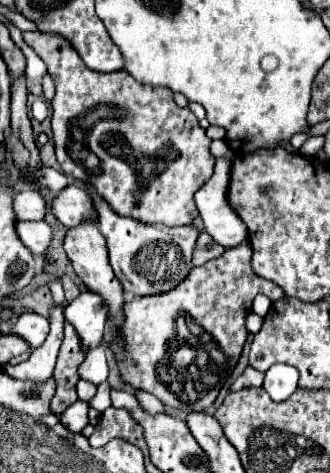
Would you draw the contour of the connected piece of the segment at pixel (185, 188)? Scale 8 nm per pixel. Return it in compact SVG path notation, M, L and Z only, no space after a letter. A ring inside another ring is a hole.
M24 33L24 41L38 53L56 81L56 95L52 99L52 133L62 171L76 181L94 185L98 195L104 197L122 217L132 217L142 223L162 223L168 227L192 225L198 217L194 193L210 179L210 173L214 173L214 157L208 149L210 139L198 125L196 115L188 107L178 107L170 89L142 85L126 71L98 73L88 69L72 45L58 35ZM90 153L96 155L96 165L90 165Z

